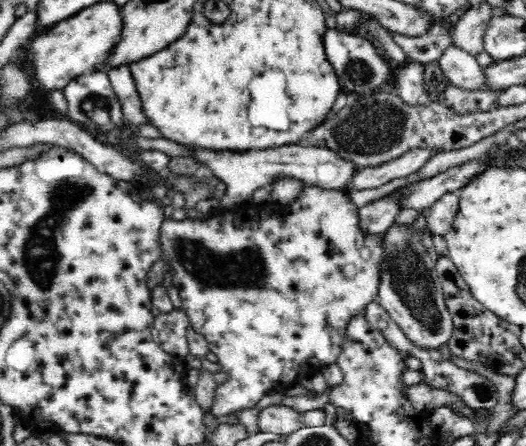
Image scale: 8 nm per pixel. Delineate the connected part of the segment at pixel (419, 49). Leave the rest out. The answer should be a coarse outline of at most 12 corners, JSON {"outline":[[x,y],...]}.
{"outline":[[448,17],[424,36],[395,33],[407,58],[421,64],[439,60],[453,45]]}

